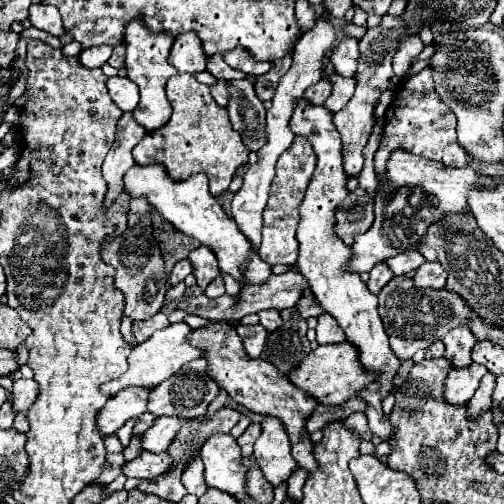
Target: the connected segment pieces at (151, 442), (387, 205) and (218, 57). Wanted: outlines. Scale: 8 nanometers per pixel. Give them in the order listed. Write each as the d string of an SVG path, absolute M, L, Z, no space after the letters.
M158 417L142 435L140 447L152 453L164 453L168 445L174 441L176 431L184 425L184 419L174 417Z
M394 149L386 163L386 179L378 185L374 197L374 223L372 227L354 239L352 259L344 265L344 271L364 273L374 267L374 263L398 255L402 251L418 249L418 239L426 233L430 223L442 219L446 213L468 213L466 211L466 191L472 187L484 187L486 179L480 179L474 169L444 169L426 157Z
M215 54L208 57L206 70L215 78L221 80L247 78L247 75L242 71L232 69L229 65L227 65L221 54Z

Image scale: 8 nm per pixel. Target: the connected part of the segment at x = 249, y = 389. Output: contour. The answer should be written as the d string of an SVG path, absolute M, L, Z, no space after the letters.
M210 323L206 327L194 329L186 341L192 347L202 349L202 357L208 361L208 375L218 383L220 389L224 389L232 401L246 407L252 413L258 413L262 417L276 417L284 425L290 445L292 445L292 457L300 467L306 471L314 471L314 455L312 455L312 441L310 435L304 429L306 419L312 415L312 411L318 407L310 395L304 395L294 387L282 373L276 371L276 367L264 359L250 359L242 347L242 339L238 339L236 329L230 323Z

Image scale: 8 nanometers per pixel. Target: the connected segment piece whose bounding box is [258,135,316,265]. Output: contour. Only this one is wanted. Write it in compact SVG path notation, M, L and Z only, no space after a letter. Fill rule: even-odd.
M302 135L294 137L294 143L280 155L276 163L276 177L270 187L270 199L264 209L264 227L262 227L262 245L260 245L260 259L270 265L292 265L298 259L298 241L296 241L296 227L300 221L298 207L304 199L306 187L312 179L316 169L316 153L310 141Z

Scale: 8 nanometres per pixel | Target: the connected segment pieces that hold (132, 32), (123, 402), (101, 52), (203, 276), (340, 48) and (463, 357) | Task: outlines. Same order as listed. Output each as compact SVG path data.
M138 21L126 27L126 71L128 71L128 79L140 87L140 103L132 111L132 115L134 115L134 121L140 123L146 131L156 131L164 127L172 115L172 105L164 93L166 81L178 73L168 63L168 53L172 43L174 43L174 37L166 33L152 33Z
M128 387L116 397L108 399L108 403L98 411L98 433L112 435L116 433L126 419L140 417L146 411L146 399L150 391L138 391L136 387Z
M100 45L100 47L88 47L80 53L80 63L84 67L102 67L112 55L112 47Z
M198 247L196 251L190 251L188 261L192 265L192 273L196 277L196 285L206 291L208 283L220 275L218 261L214 259L212 251L206 251L206 247Z
M346 37L340 43L336 43L330 53L330 63L338 75L352 77L358 67L358 41Z
M456 327L442 341L446 345L444 357L452 363L452 367L470 367L472 365L470 353L472 353L472 347L476 345L476 339L468 327Z

